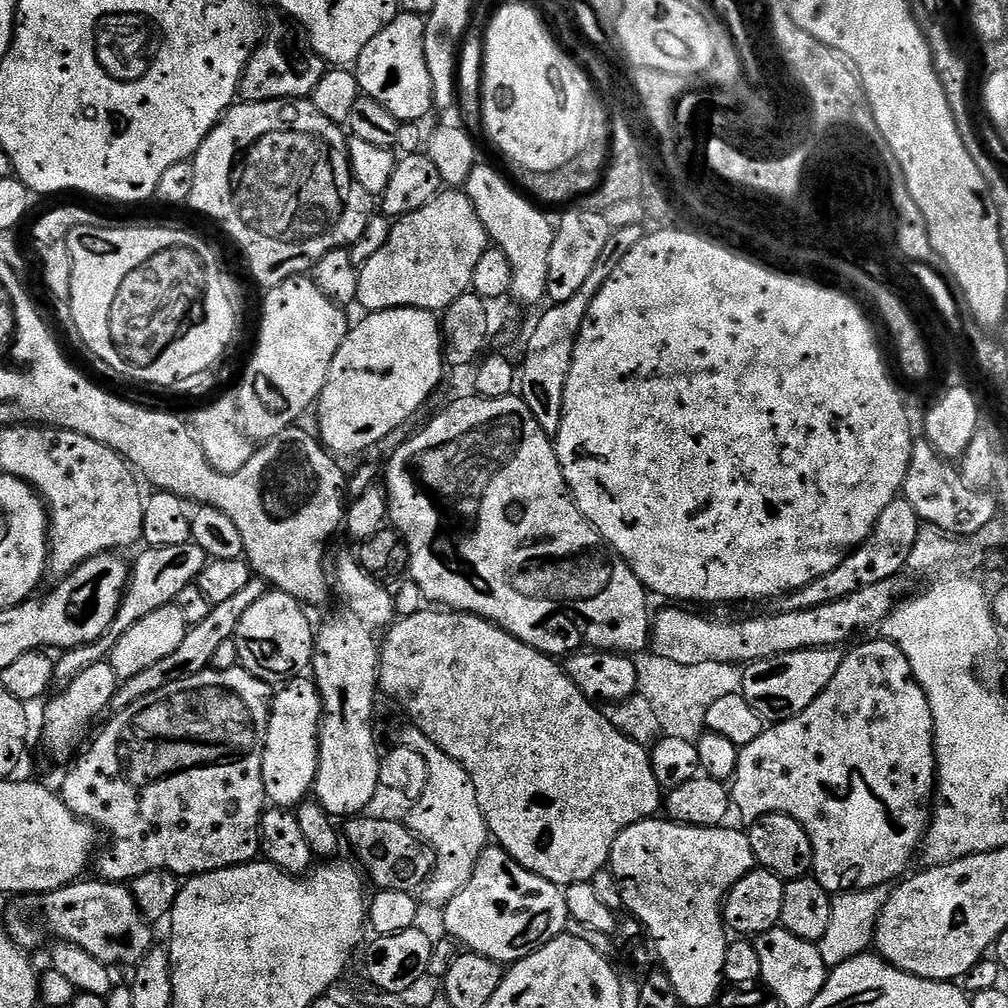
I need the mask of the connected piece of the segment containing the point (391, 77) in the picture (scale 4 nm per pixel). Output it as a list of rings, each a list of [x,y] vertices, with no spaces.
[[[404,12],[394,18],[394,22],[390,22],[387,26],[377,34],[377,36],[368,43],[366,50],[362,50],[358,61],[358,75],[360,77],[361,93],[370,98],[374,98],[378,102],[382,102],[382,106],[386,106],[386,110],[390,110],[390,114],[394,114],[394,118],[400,121],[406,120],[422,120],[429,115],[428,111],[433,111],[434,105],[432,103],[432,76],[428,73],[428,63],[426,62],[426,54],[424,53],[424,25],[426,23],[425,17],[416,16],[412,12]]]

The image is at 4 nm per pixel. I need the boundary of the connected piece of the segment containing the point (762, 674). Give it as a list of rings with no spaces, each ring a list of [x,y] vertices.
[[[815,648],[798,650],[794,654],[782,654],[765,660],[755,660],[744,671],[742,694],[754,706],[754,710],[769,725],[781,724],[806,710],[830,686],[834,674],[842,666],[845,653],[840,648]]]

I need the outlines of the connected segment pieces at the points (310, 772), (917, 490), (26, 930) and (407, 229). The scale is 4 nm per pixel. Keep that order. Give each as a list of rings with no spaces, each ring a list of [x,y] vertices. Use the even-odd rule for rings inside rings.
[[[307,675],[296,676],[283,685],[272,697],[272,713],[266,730],[266,746],[262,754],[262,782],[268,795],[267,803],[277,808],[295,809],[309,799],[316,787],[320,761],[320,726],[324,719],[324,703],[315,679]]]
[[[926,438],[913,441],[911,468],[907,472],[902,494],[914,506],[915,512],[923,523],[957,538],[977,537],[981,530],[997,519],[1000,514],[997,495],[969,485],[961,469],[953,461],[939,456]]]
[[[81,878],[76,883],[68,884],[53,892],[20,894],[9,899],[12,901],[9,902],[8,909],[4,912],[4,920],[2,920],[2,927],[8,932],[8,937],[19,948],[33,950],[32,948],[38,947],[43,942],[44,935],[47,934],[49,928],[56,935],[57,941],[82,946],[82,950],[86,950],[86,954],[98,958],[98,962],[103,964],[109,966],[141,964],[154,947],[154,941],[152,941],[153,925],[141,914],[138,902],[134,902],[131,887],[120,882],[109,882],[99,878],[88,879]]]
[[[441,191],[426,206],[399,217],[386,246],[370,262],[359,265],[356,304],[364,307],[365,313],[391,308],[422,308],[439,313],[471,289],[474,270],[489,247],[488,231],[467,191]]]

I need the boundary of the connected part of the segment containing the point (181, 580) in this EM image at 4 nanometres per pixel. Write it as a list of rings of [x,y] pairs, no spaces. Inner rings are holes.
[[[183,544],[182,546],[166,546],[165,548],[145,547],[144,553],[137,558],[136,564],[131,565],[128,590],[124,594],[124,601],[120,603],[118,614],[114,622],[92,644],[83,644],[80,648],[70,648],[59,653],[56,660],[55,683],[67,686],[72,680],[78,679],[90,666],[105,663],[112,655],[112,648],[134,626],[134,622],[142,622],[146,614],[154,614],[162,606],[176,601],[178,594],[186,590],[186,586],[199,581],[202,570],[207,566],[209,557],[197,544]]]

